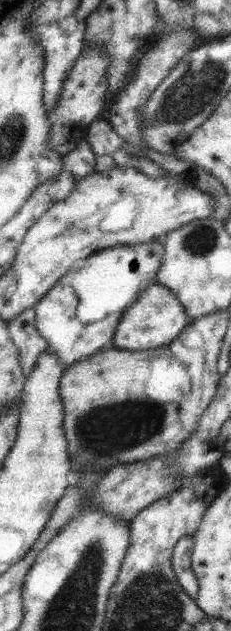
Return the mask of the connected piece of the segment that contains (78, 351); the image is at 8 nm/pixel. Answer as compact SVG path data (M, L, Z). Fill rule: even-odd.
M59 279L57 284L49 290L49 293L45 294L33 308L35 311L35 328L59 357L63 370L72 367L82 358L92 356L93 353L110 347L112 336L122 315L122 312L111 312L97 322L83 324L75 318L75 306L77 306L77 298L75 298L73 288L69 284L65 284L65 280Z

